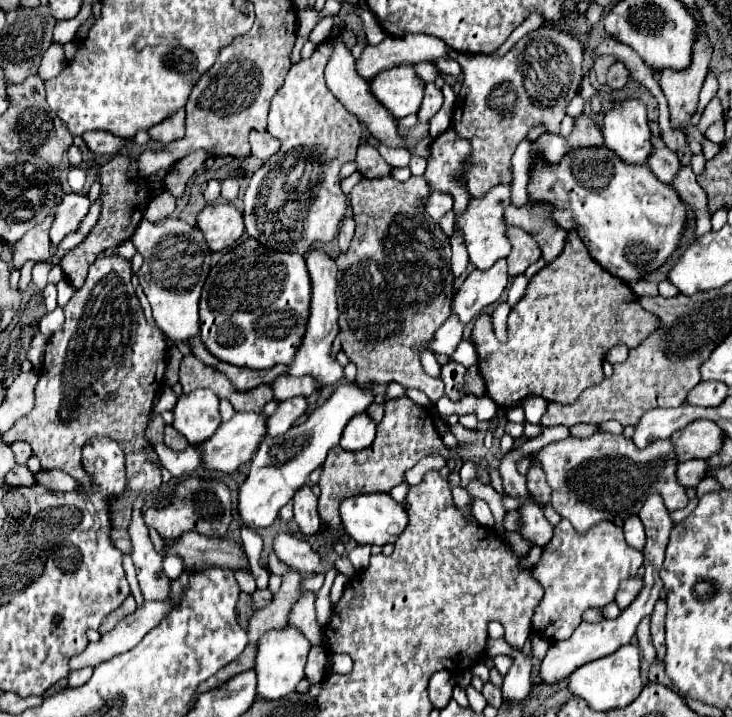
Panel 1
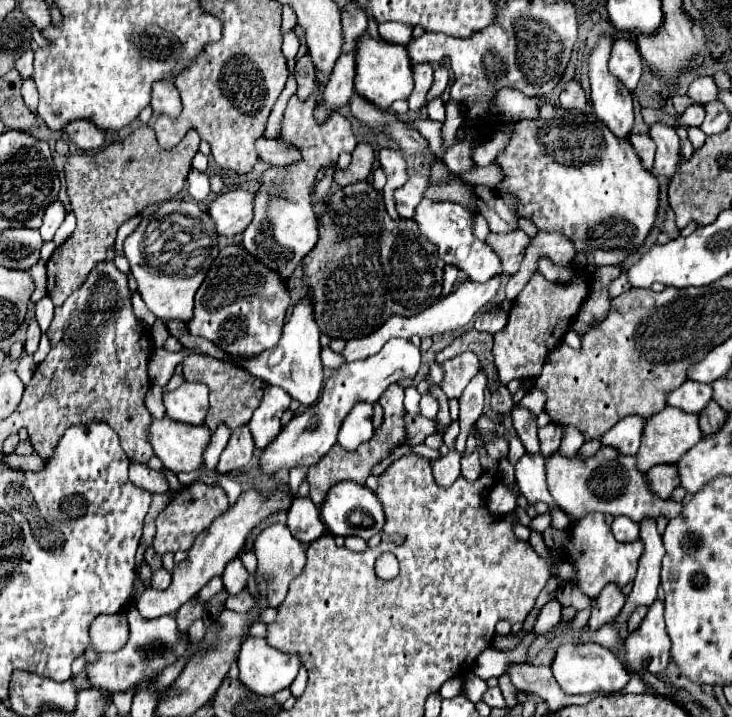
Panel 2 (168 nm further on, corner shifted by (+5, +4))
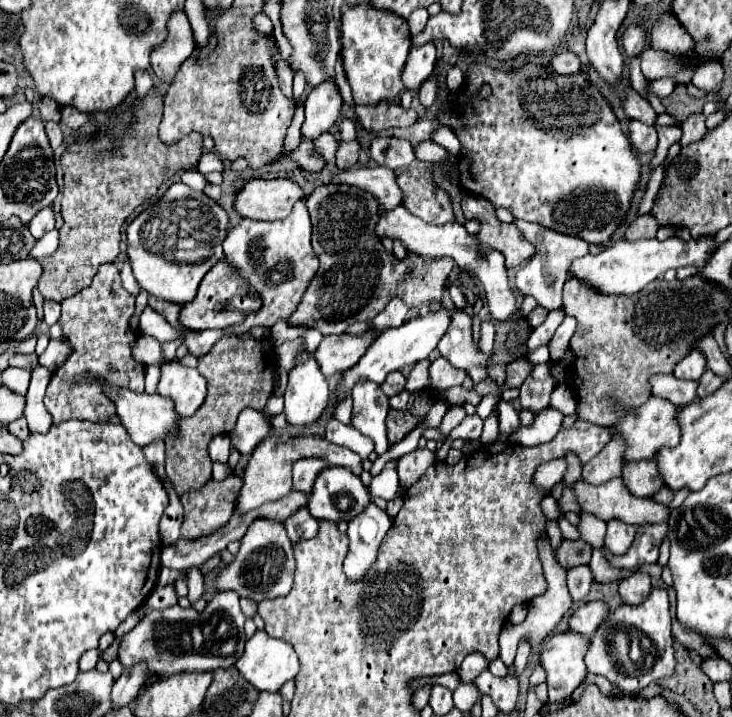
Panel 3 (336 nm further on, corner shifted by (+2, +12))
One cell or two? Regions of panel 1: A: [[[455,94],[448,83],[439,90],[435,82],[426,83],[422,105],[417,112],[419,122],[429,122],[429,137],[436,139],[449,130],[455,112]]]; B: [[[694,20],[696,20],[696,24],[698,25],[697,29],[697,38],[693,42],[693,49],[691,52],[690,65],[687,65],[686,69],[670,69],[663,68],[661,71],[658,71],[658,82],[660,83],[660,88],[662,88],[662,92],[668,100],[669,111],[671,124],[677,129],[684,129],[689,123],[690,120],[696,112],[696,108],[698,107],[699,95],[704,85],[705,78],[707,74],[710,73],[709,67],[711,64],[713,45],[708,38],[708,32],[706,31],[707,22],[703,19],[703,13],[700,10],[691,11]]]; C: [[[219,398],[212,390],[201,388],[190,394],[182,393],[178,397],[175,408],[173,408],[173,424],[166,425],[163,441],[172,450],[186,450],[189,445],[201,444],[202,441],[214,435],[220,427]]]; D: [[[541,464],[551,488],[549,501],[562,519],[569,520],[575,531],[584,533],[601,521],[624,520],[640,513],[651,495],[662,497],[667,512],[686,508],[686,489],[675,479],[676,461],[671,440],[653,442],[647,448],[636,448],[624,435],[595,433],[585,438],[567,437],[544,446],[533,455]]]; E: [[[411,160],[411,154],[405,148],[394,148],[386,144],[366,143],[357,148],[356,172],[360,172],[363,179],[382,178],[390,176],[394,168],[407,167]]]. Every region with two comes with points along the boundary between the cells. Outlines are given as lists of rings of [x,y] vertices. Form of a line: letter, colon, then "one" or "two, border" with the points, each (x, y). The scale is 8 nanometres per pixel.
A: two, border (441, 90), (441, 106), (429, 121)
B: one
C: two, border (171, 424), (180, 434), (189, 444)
D: one
E: two, border (377, 144), (379, 154), (393, 168)

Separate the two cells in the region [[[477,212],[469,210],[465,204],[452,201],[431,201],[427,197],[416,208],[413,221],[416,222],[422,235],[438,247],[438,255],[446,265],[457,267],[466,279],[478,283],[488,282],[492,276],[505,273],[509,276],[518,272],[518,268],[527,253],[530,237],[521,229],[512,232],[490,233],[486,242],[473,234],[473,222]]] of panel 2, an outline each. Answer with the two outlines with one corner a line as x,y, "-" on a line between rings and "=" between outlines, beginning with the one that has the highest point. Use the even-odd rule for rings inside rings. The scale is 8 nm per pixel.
426,197
417,206
412,219
418,225
422,235
438,247
438,255
442,262
459,268
466,279
485,283
492,279
492,276
502,275
502,264
497,252
473,234
473,222
477,215
477,212
469,210
465,204
452,201
431,201
=
521,229
512,232
490,233
486,243
499,255
502,273
509,276
518,272
518,268
527,253
530,237

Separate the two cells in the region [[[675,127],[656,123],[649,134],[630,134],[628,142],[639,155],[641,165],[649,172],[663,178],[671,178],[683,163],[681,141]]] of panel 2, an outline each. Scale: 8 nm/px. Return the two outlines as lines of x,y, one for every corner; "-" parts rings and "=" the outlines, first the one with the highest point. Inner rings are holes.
656,123
650,126
649,136
656,145
656,155
652,173
663,178
671,178
683,163
681,141
675,127
=
630,134
628,142
633,145
637,155
639,155
641,165
647,171
652,172
656,155
654,140
649,135

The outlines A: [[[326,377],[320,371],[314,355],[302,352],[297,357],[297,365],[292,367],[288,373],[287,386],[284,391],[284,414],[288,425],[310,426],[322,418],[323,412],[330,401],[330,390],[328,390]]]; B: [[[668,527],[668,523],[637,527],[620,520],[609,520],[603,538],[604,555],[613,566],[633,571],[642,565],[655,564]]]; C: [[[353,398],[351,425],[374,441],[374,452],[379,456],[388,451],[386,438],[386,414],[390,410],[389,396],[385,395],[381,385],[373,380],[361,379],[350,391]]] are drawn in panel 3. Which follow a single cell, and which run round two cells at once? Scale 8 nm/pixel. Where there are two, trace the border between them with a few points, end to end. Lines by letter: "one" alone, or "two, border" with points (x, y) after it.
A: one
B: two, border (637, 527), (634, 538), (621, 555), (614, 555), (610, 551), (604, 550)
C: one

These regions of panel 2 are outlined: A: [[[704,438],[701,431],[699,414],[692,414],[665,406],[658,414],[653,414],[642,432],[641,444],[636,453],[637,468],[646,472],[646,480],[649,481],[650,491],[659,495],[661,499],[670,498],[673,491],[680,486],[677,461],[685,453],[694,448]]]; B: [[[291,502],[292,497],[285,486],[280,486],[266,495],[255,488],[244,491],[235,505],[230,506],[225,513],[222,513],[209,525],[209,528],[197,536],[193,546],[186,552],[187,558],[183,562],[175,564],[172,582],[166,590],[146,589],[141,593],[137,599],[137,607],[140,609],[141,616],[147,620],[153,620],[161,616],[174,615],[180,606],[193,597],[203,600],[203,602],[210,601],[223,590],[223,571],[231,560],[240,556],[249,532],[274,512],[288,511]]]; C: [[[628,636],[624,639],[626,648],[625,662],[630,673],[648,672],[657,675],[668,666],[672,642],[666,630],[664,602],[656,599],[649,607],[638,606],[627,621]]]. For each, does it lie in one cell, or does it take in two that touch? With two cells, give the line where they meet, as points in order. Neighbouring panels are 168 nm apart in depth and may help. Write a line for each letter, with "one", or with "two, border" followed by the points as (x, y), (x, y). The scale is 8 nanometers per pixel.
A: two, border (675, 464), (653, 465), (646, 472)
B: two, border (221, 575), (215, 575), (195, 596)
C: two, border (648, 607), (646, 614), (636, 629), (629, 633)

